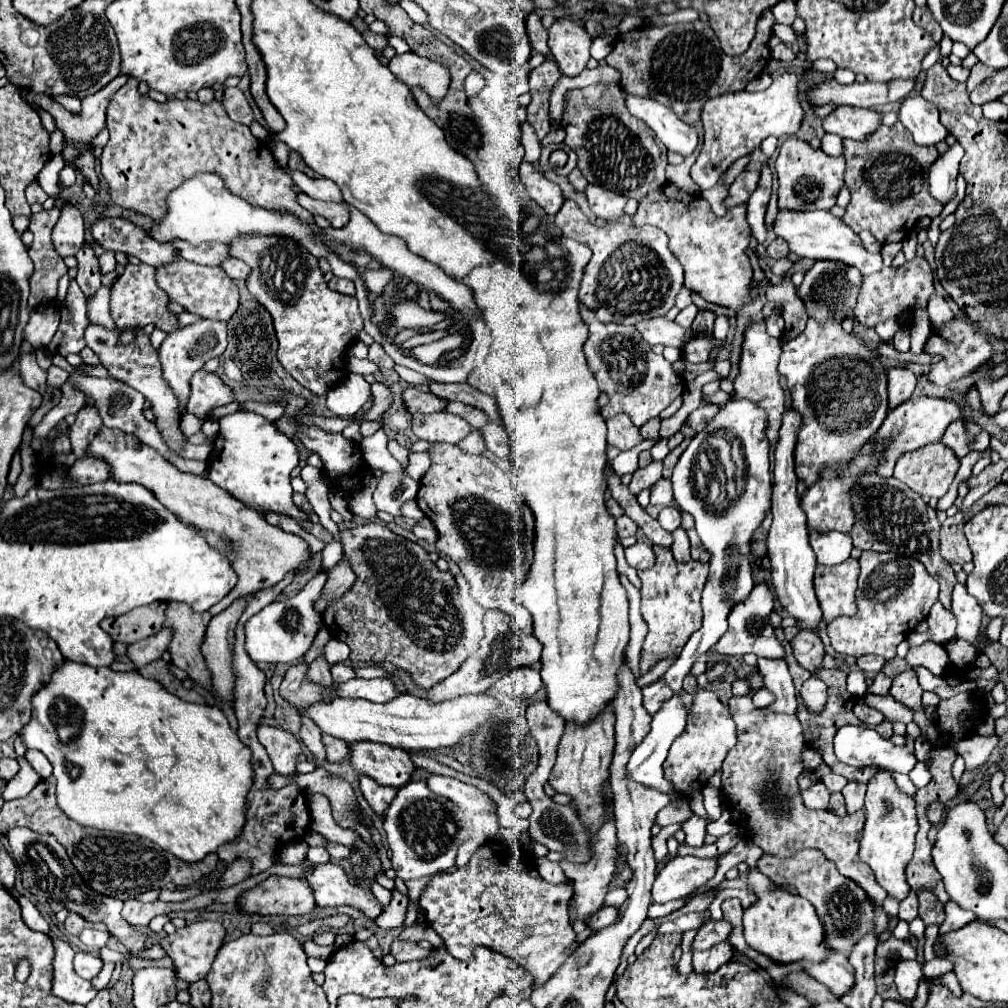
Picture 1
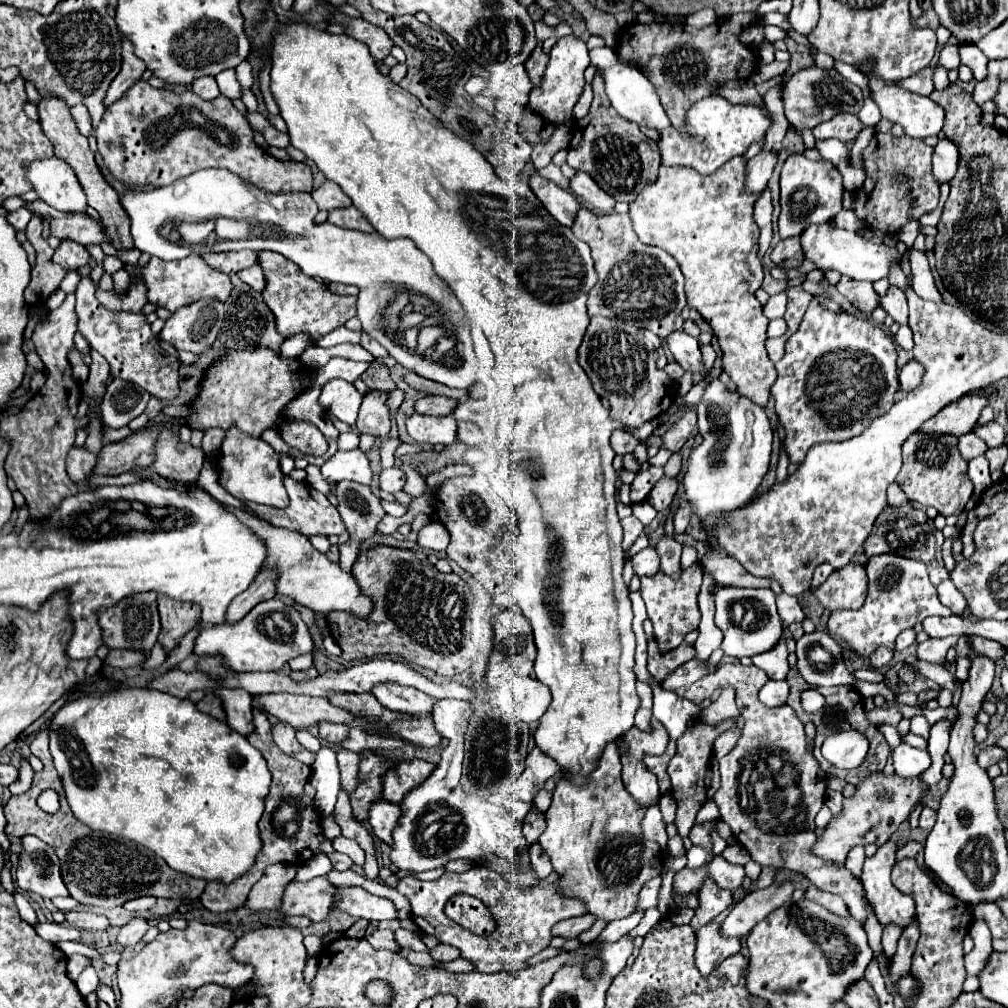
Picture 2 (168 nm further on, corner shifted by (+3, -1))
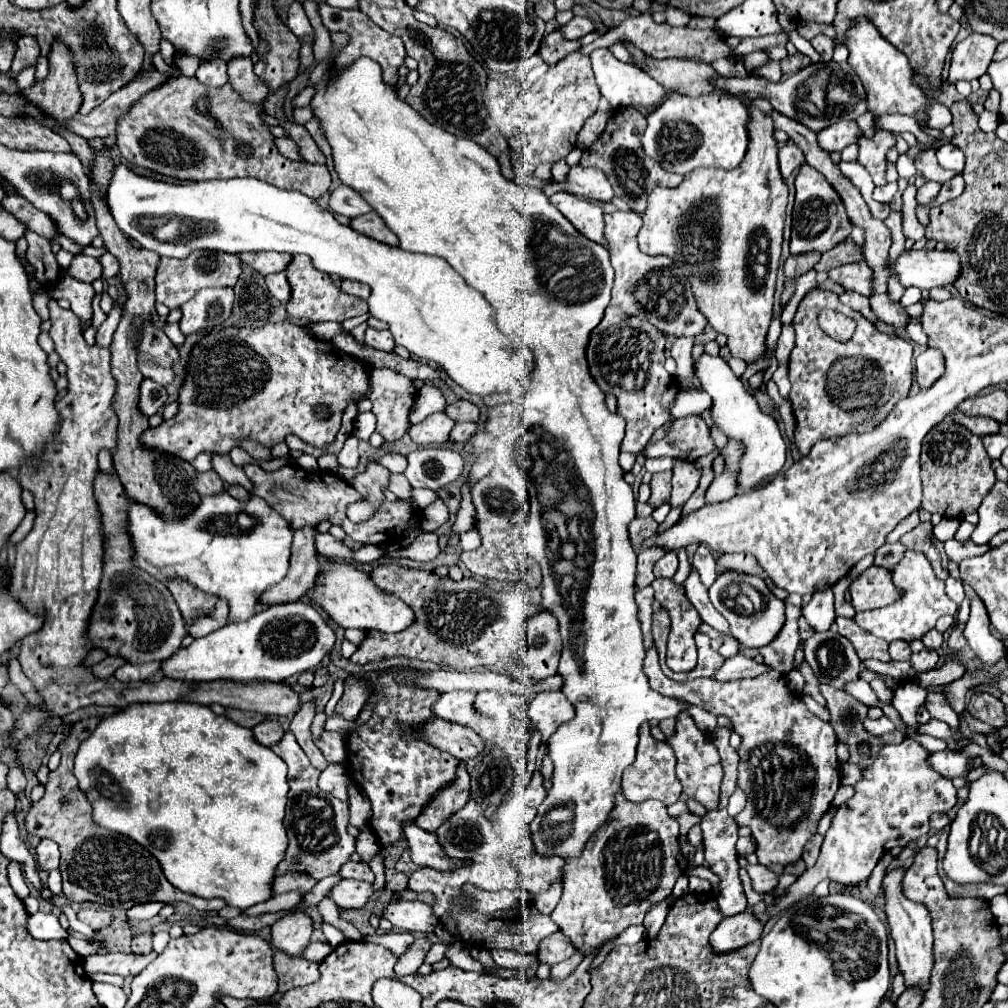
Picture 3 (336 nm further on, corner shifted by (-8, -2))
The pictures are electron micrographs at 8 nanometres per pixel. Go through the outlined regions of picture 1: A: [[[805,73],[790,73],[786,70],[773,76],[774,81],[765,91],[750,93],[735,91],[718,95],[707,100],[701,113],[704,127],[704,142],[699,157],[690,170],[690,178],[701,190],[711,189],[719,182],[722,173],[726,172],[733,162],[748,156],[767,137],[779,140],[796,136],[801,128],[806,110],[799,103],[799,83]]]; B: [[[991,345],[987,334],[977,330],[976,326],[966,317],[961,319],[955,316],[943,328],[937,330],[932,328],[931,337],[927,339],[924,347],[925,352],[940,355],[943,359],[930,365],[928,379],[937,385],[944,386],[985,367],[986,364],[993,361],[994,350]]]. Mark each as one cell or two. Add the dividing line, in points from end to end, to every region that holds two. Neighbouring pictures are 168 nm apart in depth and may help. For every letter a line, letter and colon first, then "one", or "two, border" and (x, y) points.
A: one
B: one

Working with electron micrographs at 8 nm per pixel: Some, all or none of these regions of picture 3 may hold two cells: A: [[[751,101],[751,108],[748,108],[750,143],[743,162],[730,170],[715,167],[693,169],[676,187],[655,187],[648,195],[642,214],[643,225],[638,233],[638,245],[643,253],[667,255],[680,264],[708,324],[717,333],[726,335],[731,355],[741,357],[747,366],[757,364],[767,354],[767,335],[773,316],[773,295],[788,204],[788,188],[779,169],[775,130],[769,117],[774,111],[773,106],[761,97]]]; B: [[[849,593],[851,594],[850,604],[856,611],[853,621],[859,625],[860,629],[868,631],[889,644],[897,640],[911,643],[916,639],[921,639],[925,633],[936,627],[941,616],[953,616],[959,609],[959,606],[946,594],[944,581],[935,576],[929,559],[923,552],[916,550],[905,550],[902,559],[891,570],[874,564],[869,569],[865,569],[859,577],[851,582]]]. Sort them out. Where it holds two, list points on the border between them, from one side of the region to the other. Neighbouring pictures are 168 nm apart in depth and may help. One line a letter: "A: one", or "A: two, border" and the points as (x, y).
A: one
B: two, border (890, 570), (891, 580), (898, 590), (899, 596), (883, 606), (856, 612)

